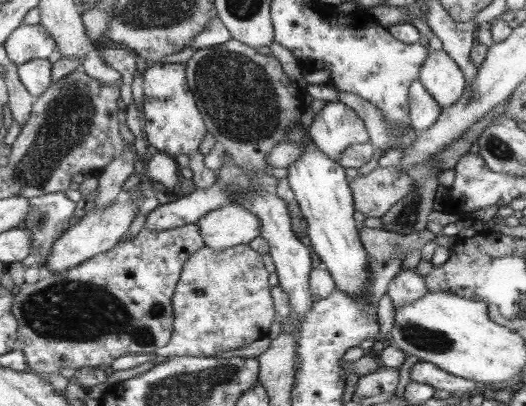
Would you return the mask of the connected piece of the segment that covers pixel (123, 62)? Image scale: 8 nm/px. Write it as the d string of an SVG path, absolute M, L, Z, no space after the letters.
M106 47L99 48L99 53L102 54L102 58L110 66L114 66L119 73L122 73L123 85L123 105L126 107L133 104L132 95L132 82L133 75L137 69L137 54L129 49L108 49Z

